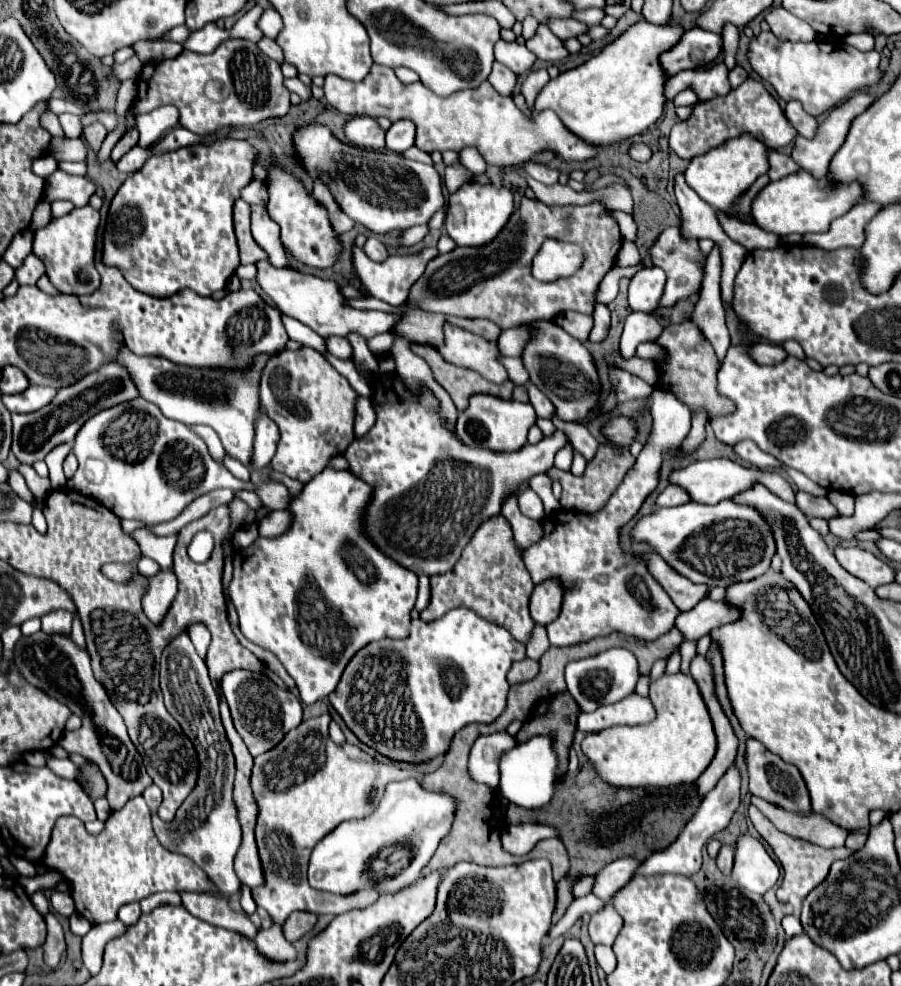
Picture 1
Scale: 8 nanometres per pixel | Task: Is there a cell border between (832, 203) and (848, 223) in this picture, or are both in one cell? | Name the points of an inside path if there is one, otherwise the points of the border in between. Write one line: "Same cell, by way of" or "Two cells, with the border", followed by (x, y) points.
Two cells, with the border (803, 235), (827, 232), (830, 225), (837, 218), (846, 214), (855, 204), (860, 203)

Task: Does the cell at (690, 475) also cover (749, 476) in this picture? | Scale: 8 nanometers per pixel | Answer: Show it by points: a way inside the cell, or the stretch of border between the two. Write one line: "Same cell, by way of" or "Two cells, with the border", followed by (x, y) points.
Same cell, by way of (719, 472)

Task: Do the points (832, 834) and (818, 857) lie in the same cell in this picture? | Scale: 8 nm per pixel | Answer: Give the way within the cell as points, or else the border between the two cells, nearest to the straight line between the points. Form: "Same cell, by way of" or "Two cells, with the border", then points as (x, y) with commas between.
Two cells, with the border (757, 806), (781, 832), (785, 832), (785, 834), (793, 836), (793, 838), (808, 840), (823, 848), (836, 848), (845, 845)

